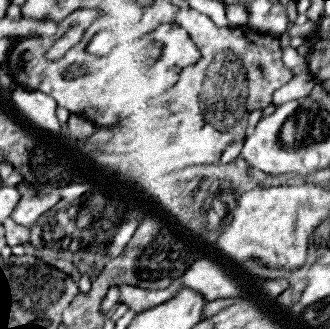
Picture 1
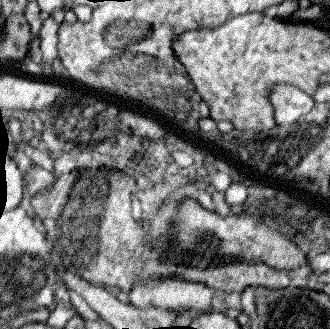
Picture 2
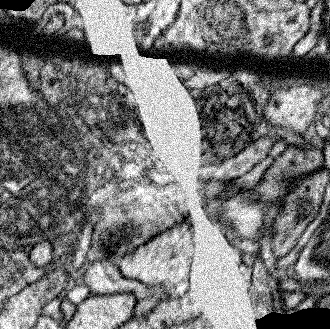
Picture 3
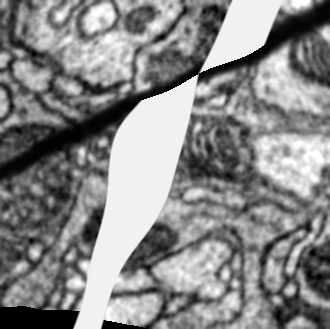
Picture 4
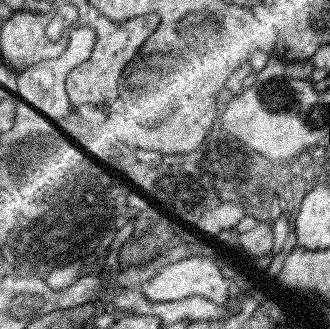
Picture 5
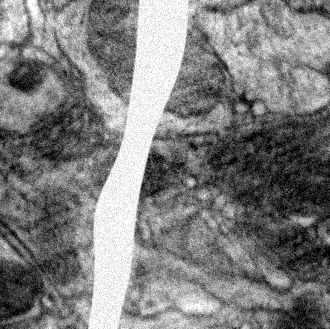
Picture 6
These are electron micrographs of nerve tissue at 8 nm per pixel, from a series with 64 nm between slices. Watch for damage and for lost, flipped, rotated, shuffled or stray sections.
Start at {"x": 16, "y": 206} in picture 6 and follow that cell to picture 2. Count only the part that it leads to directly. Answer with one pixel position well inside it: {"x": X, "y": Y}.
{"x": 39, "y": 182}

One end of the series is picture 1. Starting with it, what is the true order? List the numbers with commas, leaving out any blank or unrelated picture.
1, 4, 3, 5, 6, 2

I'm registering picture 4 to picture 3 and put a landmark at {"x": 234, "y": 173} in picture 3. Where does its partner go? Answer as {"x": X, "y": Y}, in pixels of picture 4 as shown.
{"x": 231, "y": 204}

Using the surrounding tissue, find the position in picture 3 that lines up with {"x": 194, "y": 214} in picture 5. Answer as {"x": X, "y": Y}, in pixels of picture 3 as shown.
{"x": 234, "y": 143}

